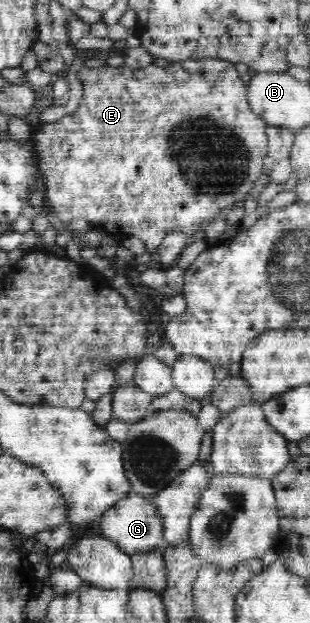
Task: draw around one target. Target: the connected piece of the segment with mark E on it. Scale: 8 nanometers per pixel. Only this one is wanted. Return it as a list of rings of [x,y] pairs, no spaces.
[[[184,59],[172,62],[167,67],[159,67],[154,63],[140,69],[130,69],[126,66],[107,67],[100,66],[98,69],[80,67],[77,78],[83,86],[83,95],[77,110],[72,115],[54,121],[51,124],[39,125],[32,132],[32,149],[34,151],[34,165],[37,175],[42,176],[46,185],[46,204],[67,228],[67,224],[74,219],[86,219],[96,229],[111,234],[116,240],[122,241],[137,237],[145,243],[145,249],[151,254],[158,251],[160,243],[164,241],[164,235],[173,226],[186,232],[188,239],[193,240],[200,236],[202,223],[214,219],[224,209],[231,209],[241,204],[249,197],[250,189],[254,183],[262,177],[264,168],[268,163],[268,138],[266,122],[251,110],[247,100],[247,84],[240,78],[232,62],[223,59]]]

